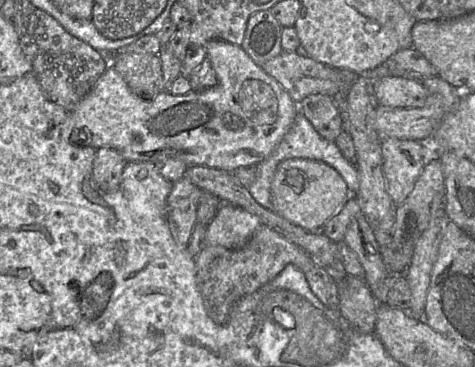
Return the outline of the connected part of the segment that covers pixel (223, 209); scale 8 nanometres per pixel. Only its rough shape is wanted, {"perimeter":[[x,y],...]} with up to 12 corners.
{"perimeter":[[221,203],[206,226],[205,245],[241,248],[260,218]]}

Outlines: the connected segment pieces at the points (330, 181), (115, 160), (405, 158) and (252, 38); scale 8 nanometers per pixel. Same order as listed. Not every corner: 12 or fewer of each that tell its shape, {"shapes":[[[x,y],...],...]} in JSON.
{"shapes":[[[313,159],[279,163],[272,210],[320,231],[351,196]],[[112,148],[98,149],[92,169],[97,187],[119,189],[127,163]],[[387,137],[381,153],[397,207],[428,163],[426,142]],[[270,10],[248,19],[240,46],[261,67],[282,52]]]}

